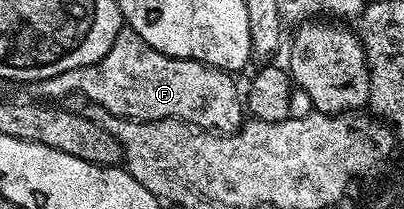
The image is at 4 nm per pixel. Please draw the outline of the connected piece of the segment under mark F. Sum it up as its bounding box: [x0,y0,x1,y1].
[32,25,244,135]

